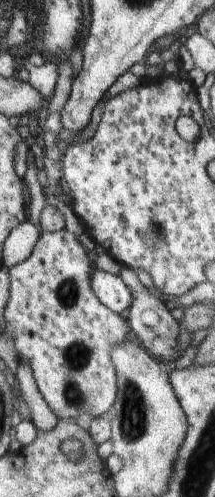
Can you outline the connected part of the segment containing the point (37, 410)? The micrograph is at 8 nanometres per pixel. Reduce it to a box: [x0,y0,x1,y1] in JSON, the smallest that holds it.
[16,359,59,432]

